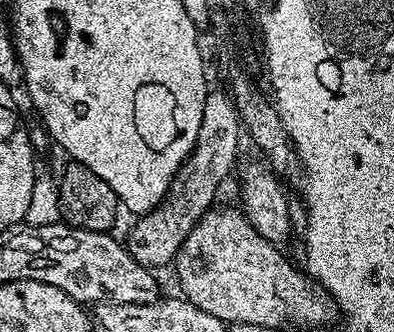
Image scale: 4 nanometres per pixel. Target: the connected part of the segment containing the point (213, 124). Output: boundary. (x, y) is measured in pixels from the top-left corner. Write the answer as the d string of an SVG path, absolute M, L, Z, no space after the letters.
M212 89L205 100L205 112L201 112L201 128L197 132L195 147L183 162L183 169L172 182L167 197L149 213L136 217L131 235L125 238L128 252L142 266L156 268L155 266L163 266L166 262L168 265L179 253L185 236L189 236L189 232L203 217L203 213L212 209L216 200L216 181L222 178L222 174L226 174L231 164L239 129L241 121L231 94L226 89Z

